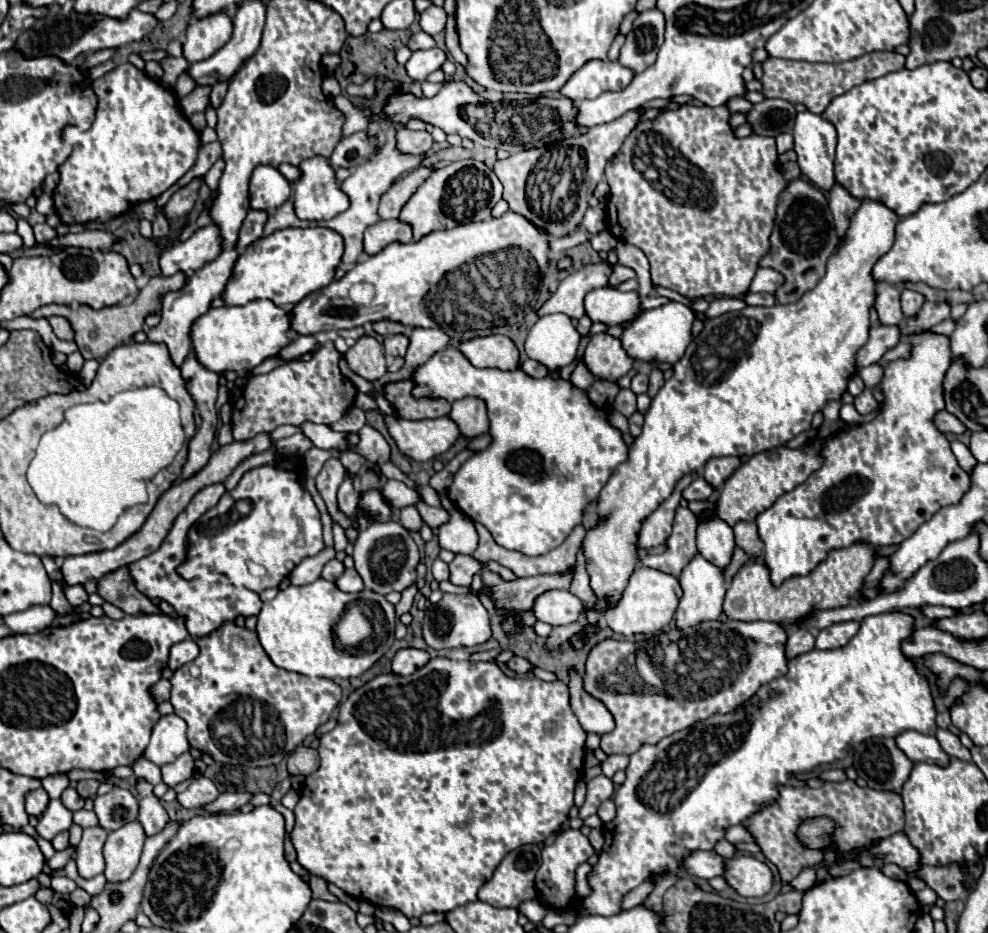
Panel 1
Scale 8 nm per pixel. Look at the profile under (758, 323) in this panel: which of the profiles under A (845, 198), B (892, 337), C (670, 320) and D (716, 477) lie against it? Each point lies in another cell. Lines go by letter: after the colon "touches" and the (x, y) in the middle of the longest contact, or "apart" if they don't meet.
A: touches (849, 219)
B: touches (861, 347)
C: touches (684, 351)
D: touches (720, 456)

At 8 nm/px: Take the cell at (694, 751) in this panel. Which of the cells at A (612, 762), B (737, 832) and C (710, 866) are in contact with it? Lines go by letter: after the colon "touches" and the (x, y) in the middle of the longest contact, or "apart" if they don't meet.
A: touches (628, 762)
B: touches (727, 827)
C: touches (688, 854)

